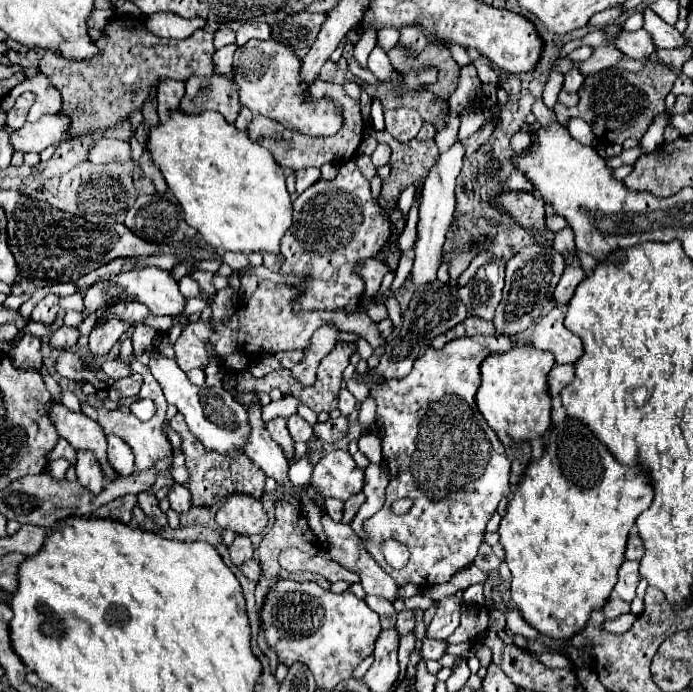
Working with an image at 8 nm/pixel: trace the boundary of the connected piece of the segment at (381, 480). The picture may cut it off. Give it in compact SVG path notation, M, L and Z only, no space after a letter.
M379 462L379 464L369 464L367 470L365 470L365 488L363 488L363 494L367 496L365 504L359 508L359 512L355 514L355 518L351 520L351 528L361 536L363 532L363 520L373 516L381 506L383 506L383 500L385 500L385 486L389 482L389 474L385 470L385 464Z

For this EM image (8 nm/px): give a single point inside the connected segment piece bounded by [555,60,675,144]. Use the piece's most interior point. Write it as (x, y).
(617, 104)

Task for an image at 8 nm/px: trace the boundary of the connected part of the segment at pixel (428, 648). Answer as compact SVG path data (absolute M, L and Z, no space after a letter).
M425 636L425 638L423 638L423 648L421 648L421 654L423 654L423 658L425 658L425 660L429 660L429 658L437 660L437 658L441 658L441 654L445 652L445 646L447 646L447 642L429 640L429 638Z

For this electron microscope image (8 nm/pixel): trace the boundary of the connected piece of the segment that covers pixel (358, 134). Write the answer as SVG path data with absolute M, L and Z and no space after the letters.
M325 80L313 82L309 98L311 100L329 98L329 100L337 102L337 108L341 108L341 116L345 116L345 124L343 124L341 132L337 132L337 136L319 136L319 138L301 136L301 132L289 132L289 128L285 128L283 124L277 124L277 120L265 120L263 116L255 116L253 122L247 128L249 140L267 148L281 168L291 168L291 170L303 170L303 168L309 168L309 166L321 168L327 162L345 164L345 160L353 160L359 152L359 146L363 142L363 130L365 130L363 118L361 118L361 102L347 96L343 92L341 84L333 84L333 82L325 82Z

